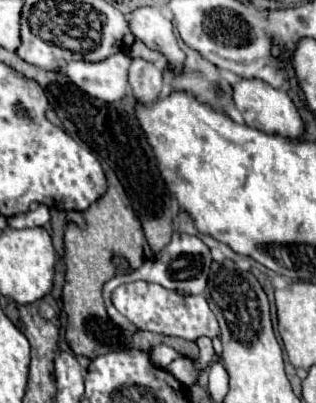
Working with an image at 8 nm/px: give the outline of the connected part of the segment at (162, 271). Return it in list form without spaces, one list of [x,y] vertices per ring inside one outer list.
[[[174,233],[172,235],[172,241],[160,251],[156,253],[154,259],[148,259],[144,261],[144,265],[132,273],[126,273],[126,275],[118,275],[118,277],[112,277],[106,285],[104,285],[104,301],[106,301],[106,311],[110,315],[110,319],[114,323],[118,323],[122,329],[128,329],[132,333],[138,331],[138,327],[134,323],[130,323],[122,313],[116,311],[116,307],[112,305],[110,301],[110,295],[112,291],[120,285],[120,283],[128,283],[128,281],[148,281],[148,283],[158,283],[178,295],[200,295],[204,289],[206,289],[206,281],[208,281],[208,271],[210,271],[210,263],[212,263],[212,257],[210,257],[210,251],[208,247],[198,239],[198,237],[192,237],[192,235],[184,235],[184,233]]]

